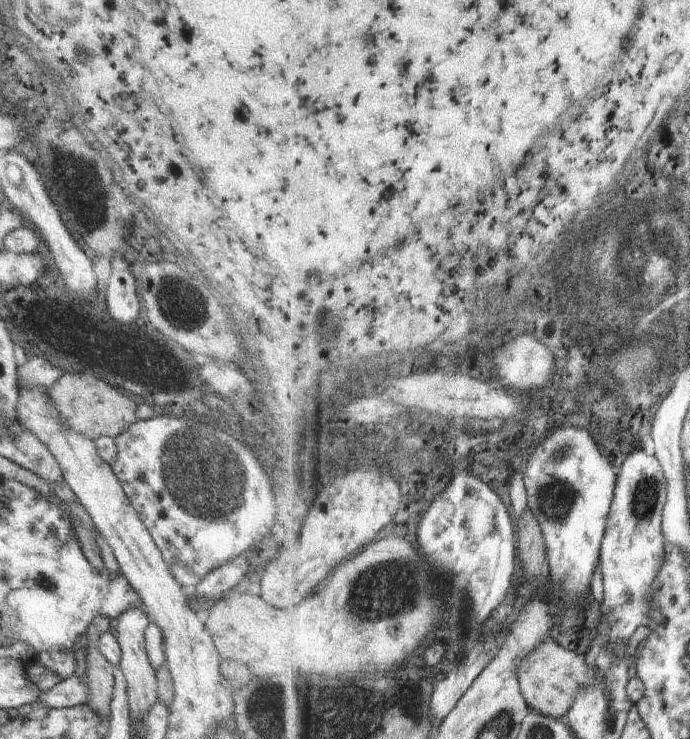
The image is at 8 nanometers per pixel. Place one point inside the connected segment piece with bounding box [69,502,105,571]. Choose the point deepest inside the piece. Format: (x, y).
(82, 523)

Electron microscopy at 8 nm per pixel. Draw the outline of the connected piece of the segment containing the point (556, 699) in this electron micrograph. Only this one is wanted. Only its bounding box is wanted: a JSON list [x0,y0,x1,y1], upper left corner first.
[519,639,601,720]

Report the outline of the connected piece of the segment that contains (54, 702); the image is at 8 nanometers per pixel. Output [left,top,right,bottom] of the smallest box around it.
[36,675,90,708]

